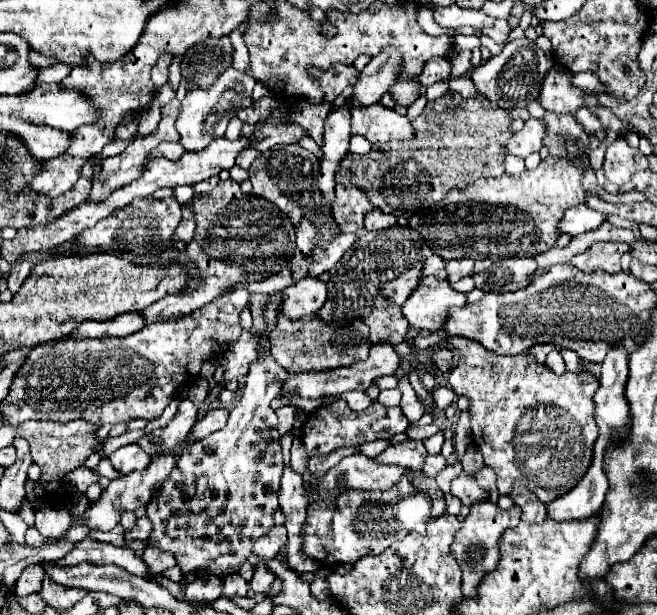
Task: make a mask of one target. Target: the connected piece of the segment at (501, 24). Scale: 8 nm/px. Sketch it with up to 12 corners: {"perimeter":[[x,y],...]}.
{"perimeter":[[496,19],[493,29],[483,29],[497,44],[511,29],[507,20]]}

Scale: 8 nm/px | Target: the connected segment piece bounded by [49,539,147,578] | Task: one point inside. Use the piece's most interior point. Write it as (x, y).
(89, 551)

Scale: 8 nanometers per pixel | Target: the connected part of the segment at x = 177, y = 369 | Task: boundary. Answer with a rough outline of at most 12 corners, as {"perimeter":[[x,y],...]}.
{"perimeter":[[249,293],[127,337],[29,351],[25,419],[157,419],[241,337]]}

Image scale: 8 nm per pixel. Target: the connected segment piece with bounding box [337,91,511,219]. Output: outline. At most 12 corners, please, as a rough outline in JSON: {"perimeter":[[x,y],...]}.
{"perimeter":[[445,93],[337,181],[409,219],[505,171],[511,119]]}

